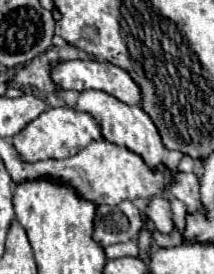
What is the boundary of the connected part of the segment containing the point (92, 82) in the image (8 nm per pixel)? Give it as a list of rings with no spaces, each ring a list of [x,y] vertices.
[[[66,60],[52,66],[52,82],[62,90],[102,90],[120,102],[140,104],[140,88],[126,70],[98,60]]]

